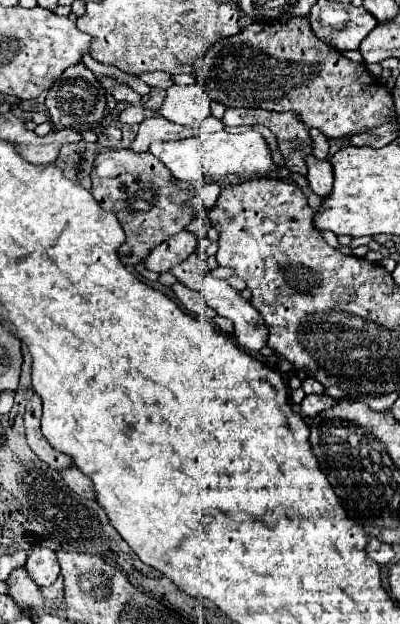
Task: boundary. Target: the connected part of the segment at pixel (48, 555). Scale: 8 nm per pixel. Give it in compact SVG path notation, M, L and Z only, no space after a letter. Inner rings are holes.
M46 547L34 549L32 555L28 557L26 565L28 565L30 577L34 577L34 581L40 587L52 585L60 575L60 565L58 565L56 553L52 549L46 549Z

